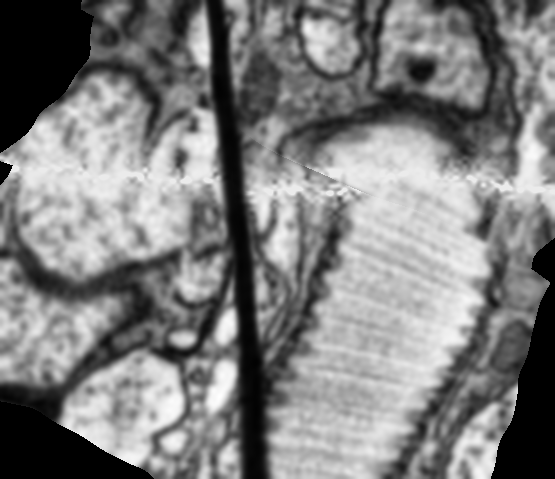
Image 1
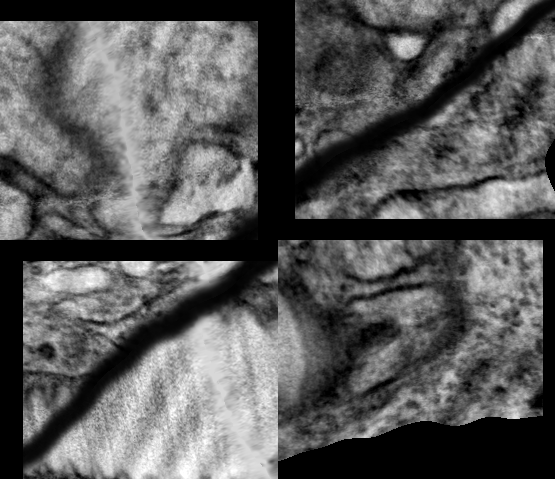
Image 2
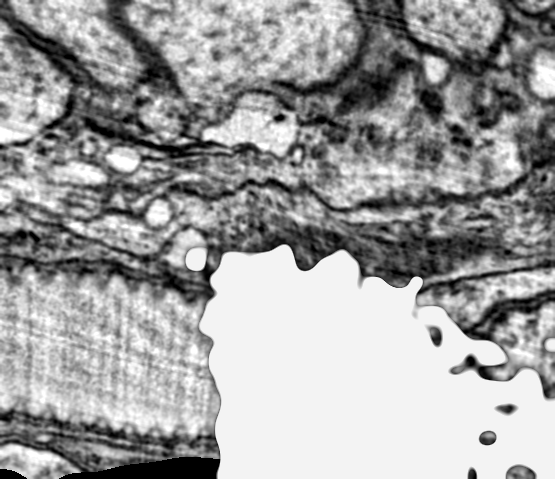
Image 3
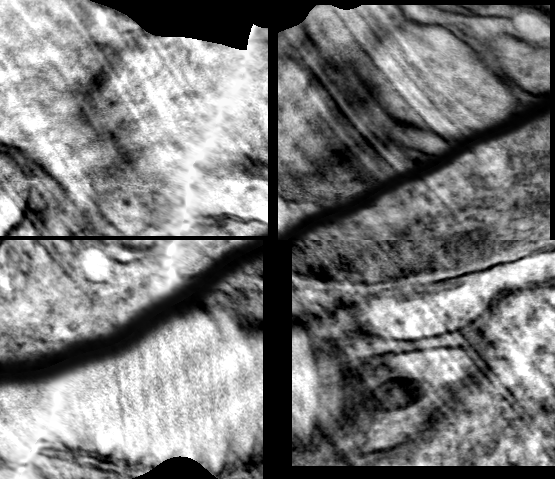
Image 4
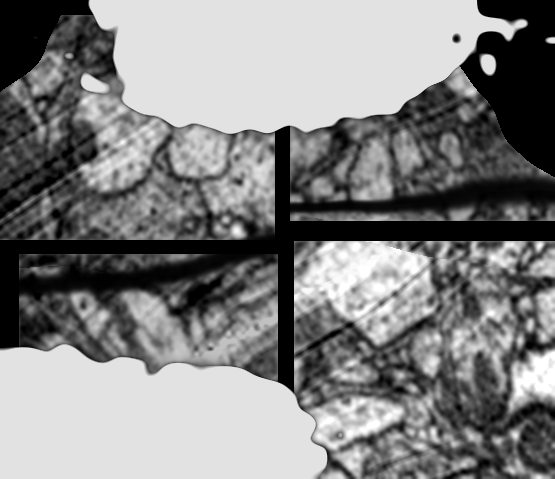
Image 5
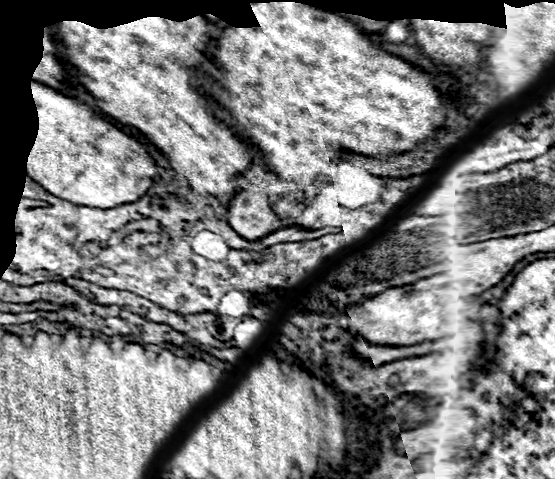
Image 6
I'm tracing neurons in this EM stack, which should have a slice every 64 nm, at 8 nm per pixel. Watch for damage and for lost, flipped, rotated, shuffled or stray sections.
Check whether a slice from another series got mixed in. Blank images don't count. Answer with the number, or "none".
5

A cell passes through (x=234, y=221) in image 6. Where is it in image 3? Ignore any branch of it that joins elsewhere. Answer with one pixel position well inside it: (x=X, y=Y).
(x=161, y=118)

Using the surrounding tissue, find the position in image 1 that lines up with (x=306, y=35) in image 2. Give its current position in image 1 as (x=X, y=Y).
(x=134, y=63)

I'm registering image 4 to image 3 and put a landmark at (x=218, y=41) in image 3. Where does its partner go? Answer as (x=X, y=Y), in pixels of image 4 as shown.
(x=172, y=127)

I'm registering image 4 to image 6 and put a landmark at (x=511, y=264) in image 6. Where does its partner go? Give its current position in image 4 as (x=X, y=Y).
(x=486, y=298)

